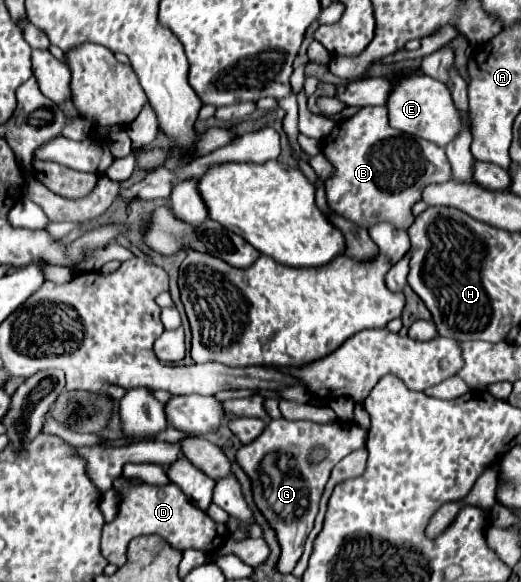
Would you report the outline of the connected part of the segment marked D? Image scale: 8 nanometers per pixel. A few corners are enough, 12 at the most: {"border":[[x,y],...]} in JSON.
{"border":[[114,479],[102,555],[124,565],[138,535],[214,553],[228,529],[178,485]]}

